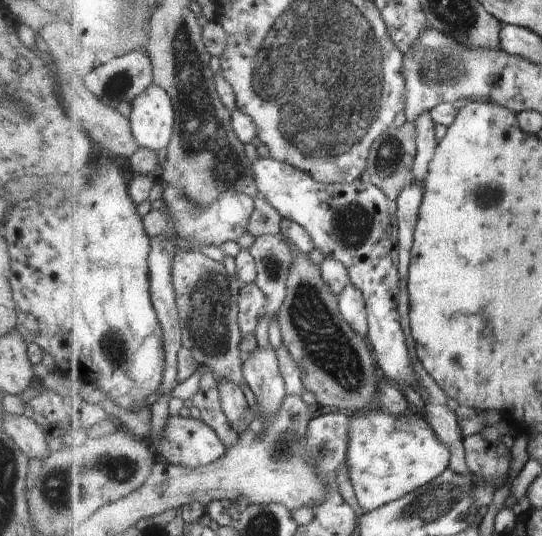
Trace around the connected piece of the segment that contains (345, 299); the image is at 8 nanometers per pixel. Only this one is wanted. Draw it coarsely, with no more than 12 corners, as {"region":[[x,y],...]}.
{"region":[[351,283],[340,296],[340,308],[365,339],[370,335],[366,296]]}

